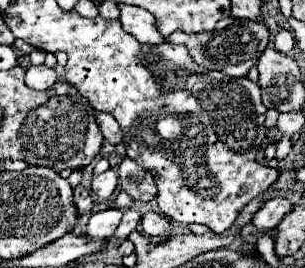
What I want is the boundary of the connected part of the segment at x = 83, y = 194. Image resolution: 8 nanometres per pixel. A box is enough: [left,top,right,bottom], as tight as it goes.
[75,185,93,215]

